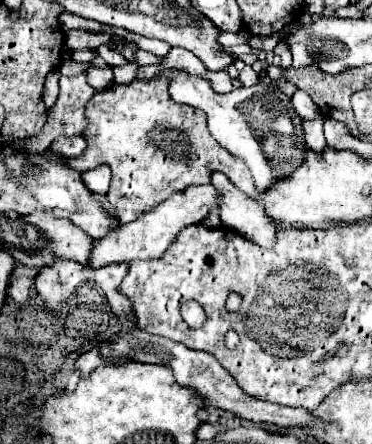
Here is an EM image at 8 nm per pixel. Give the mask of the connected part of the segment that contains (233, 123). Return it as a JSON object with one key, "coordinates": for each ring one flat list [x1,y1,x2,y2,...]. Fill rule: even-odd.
{"coordinates":[[176,72,170,84,170,96,176,102,200,108,208,116,210,134,234,156,240,156,254,176,258,190,270,190,270,182,280,182,300,168,306,156,306,140,302,120,292,108,290,96,278,86,258,82,250,88,238,88,228,94,216,94,204,78]]}

